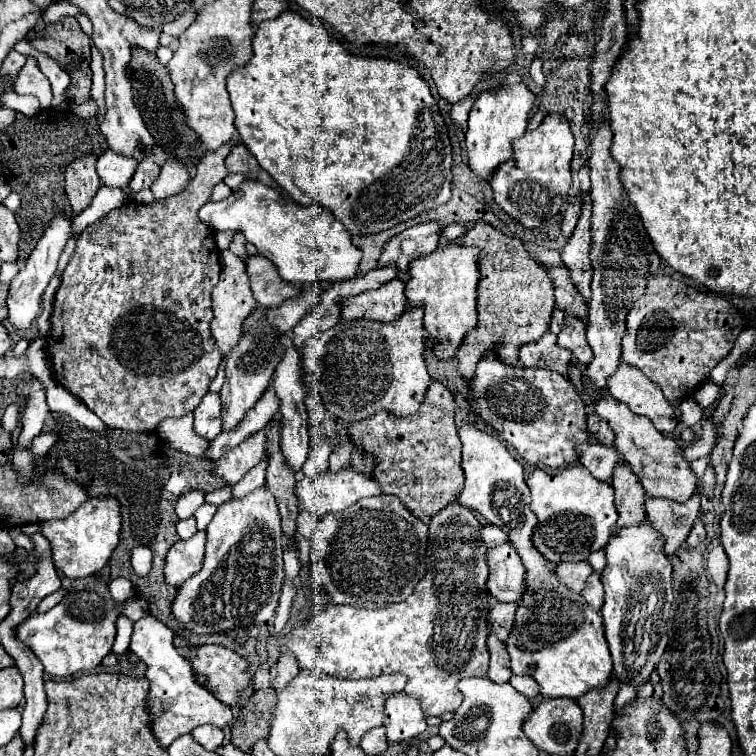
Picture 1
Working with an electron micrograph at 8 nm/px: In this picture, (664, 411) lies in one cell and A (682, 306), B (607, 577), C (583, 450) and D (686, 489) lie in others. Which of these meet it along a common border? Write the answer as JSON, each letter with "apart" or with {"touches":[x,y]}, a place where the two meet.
{"A":{"touches":[649,379]},"B":"apart","C":"apart","D":{"touches":[638,414]}}

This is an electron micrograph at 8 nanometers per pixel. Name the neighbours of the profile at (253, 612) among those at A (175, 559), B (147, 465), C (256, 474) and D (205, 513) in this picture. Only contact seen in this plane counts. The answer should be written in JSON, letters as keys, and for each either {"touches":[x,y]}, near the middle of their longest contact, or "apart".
{"A":{"touches":[202,562]},"B":{"touches":[171,609]},"C":{"touches":[248,493]},"D":{"touches":[211,519]}}

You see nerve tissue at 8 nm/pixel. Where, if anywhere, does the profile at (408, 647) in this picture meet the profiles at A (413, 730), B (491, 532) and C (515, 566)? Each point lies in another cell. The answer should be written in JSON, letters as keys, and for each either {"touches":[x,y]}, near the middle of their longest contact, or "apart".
{"A":{"touches":[417,700]},"B":{"touches":[481,539]},"C":{"touches":[488,575]}}

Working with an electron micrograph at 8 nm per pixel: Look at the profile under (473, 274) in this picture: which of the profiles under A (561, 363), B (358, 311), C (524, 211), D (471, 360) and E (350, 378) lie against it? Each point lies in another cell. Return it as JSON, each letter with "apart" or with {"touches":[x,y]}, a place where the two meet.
{"A":"apart","B":{"touches":[404,293]},"C":"apart","D":{"touches":[476,291]},"E":{"touches":[423,318]}}

